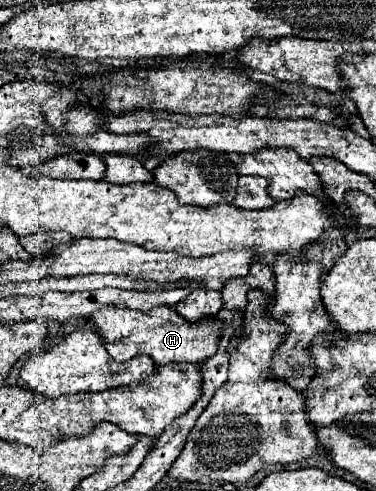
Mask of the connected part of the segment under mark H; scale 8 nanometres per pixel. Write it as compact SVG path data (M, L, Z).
M102 306L96 310L90 320L96 326L108 354L118 360L126 362L138 354L148 354L158 366L168 362L202 362L216 354L218 338L220 338L220 322L218 318L206 318L202 322L186 322L176 310L168 306L152 308L150 312L140 312L122 306Z

